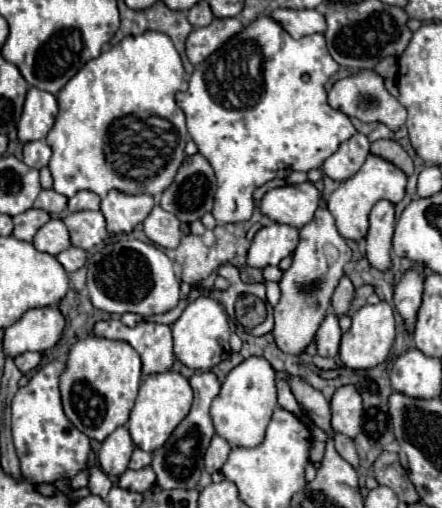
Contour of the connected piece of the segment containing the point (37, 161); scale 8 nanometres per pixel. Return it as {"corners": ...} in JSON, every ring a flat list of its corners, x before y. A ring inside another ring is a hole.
{"corners":[[32,141,24,145,24,163,34,169,46,167,50,161,50,147,46,141]]}

